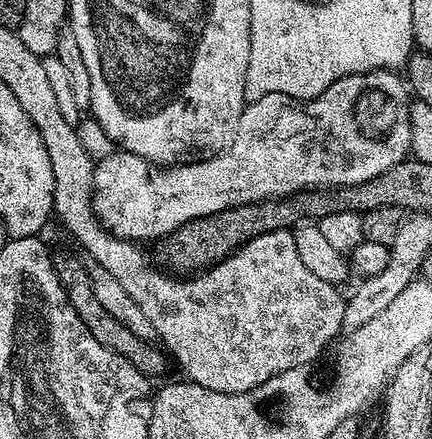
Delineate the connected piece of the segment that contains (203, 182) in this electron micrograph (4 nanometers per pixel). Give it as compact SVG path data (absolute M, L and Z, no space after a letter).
M368 70L365 74L343 76L324 94L308 100L288 98L279 92L259 96L259 100L248 103L243 116L239 116L237 135L228 150L194 161L197 162L194 166L174 164L162 168L123 149L96 159L93 211L103 228L116 238L149 244L152 238L160 240L191 220L236 206L268 202L271 198L289 198L301 190L327 190L331 186L354 186L375 180L375 176L383 176L387 168L395 168L395 164L410 157L410 105L411 90L406 79L392 70Z

